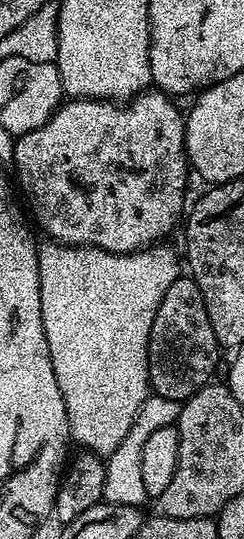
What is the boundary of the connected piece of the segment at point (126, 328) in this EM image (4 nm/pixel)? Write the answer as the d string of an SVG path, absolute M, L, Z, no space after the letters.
M51 239L45 240L38 249L38 275L40 276L40 298L42 299L42 327L46 331L46 343L50 347L50 359L54 367L54 379L58 379L58 391L62 391L62 399L66 403L68 431L73 442L76 441L87 452L97 455L112 453L126 439L126 431L130 431L130 423L134 423L134 415L138 415L138 407L150 395L148 384L148 340L154 327L154 315L162 303L162 295L166 295L166 287L182 276L182 261L176 258L174 250L168 243L157 243L140 249L136 253L111 253L105 249L94 249L90 245L61 245Z

